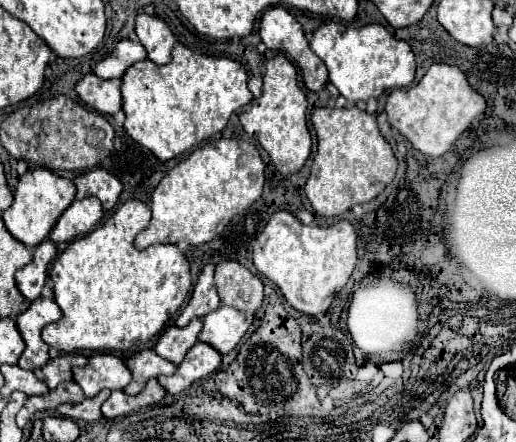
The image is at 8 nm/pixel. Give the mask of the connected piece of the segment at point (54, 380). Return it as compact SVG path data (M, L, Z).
M65 353L65 355L59 355L59 357L51 359L49 363L45 363L45 367L39 367L33 373L49 389L53 389L61 381L71 381L71 367L75 367L75 365L81 365L81 367L87 365L87 357L83 357L79 353Z

